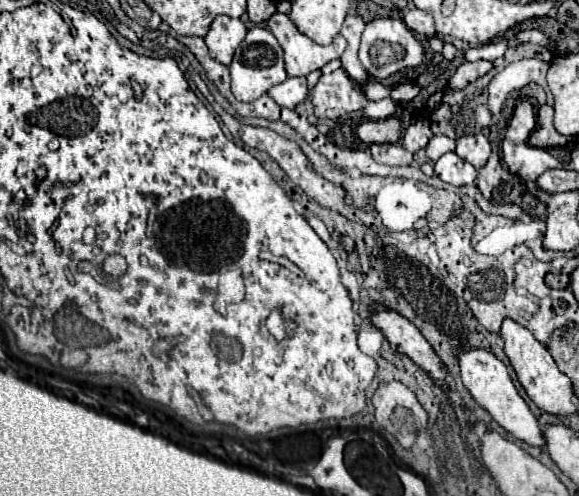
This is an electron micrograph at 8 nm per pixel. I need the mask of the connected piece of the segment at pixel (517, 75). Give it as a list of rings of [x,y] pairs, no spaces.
[[[523,58],[517,62],[511,62],[505,70],[501,70],[489,84],[489,112],[491,114],[499,114],[501,106],[505,104],[505,98],[509,92],[519,90],[523,86],[527,86],[529,82],[539,84],[545,90],[547,95],[547,104],[553,106],[553,96],[549,92],[546,82],[546,74],[549,70],[549,64],[538,58]]]

